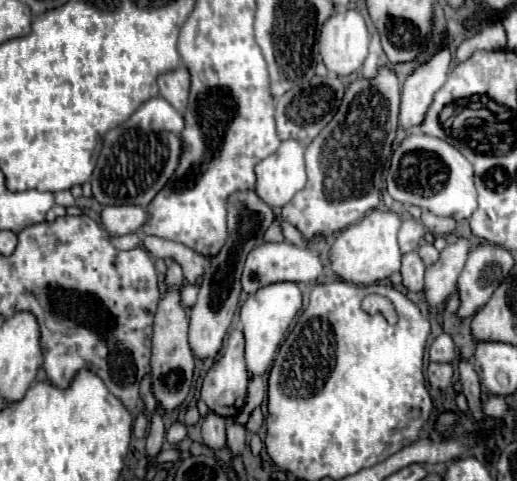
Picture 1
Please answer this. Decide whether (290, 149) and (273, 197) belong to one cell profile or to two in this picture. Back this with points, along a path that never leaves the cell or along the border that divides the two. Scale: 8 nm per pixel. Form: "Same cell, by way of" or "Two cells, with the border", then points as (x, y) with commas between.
Same cell, by way of (271, 191)

